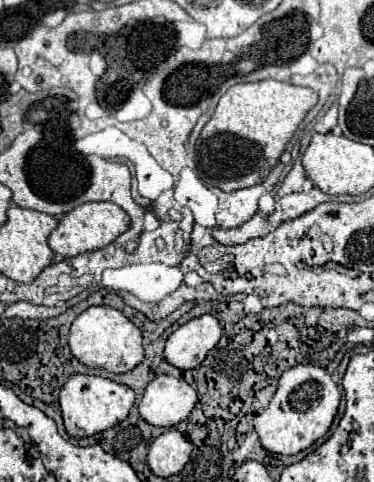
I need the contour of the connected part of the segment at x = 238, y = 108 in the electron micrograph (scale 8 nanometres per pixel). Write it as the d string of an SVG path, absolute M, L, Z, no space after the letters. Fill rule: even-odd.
M275 79L233 85L221 97L213 117L207 121L197 141L213 137L213 133L237 133L237 137L245 137L245 141L261 145L261 157L265 157L265 165L277 165L281 153L285 151L285 145L291 141L299 123L309 113L309 109L315 107L315 103L317 103L315 91Z

